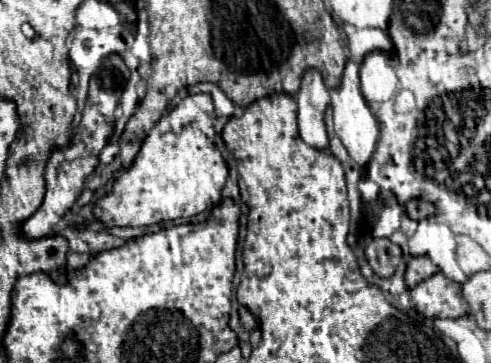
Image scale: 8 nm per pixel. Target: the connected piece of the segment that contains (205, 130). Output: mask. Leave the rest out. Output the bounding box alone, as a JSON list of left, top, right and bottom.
[93,94,229,226]

